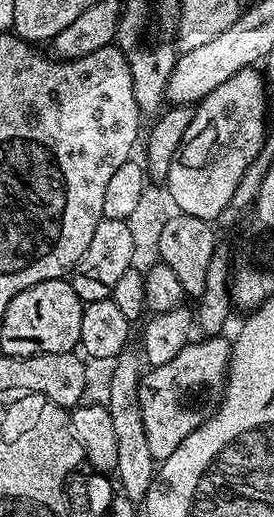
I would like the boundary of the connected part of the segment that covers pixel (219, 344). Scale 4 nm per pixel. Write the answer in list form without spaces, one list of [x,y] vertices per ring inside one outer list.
[[[203,337],[192,341],[165,365],[152,367],[139,380],[139,404],[149,437],[149,453],[162,461],[193,433],[206,419],[215,414],[223,388],[227,385],[227,367],[231,363],[231,343],[223,337]]]

